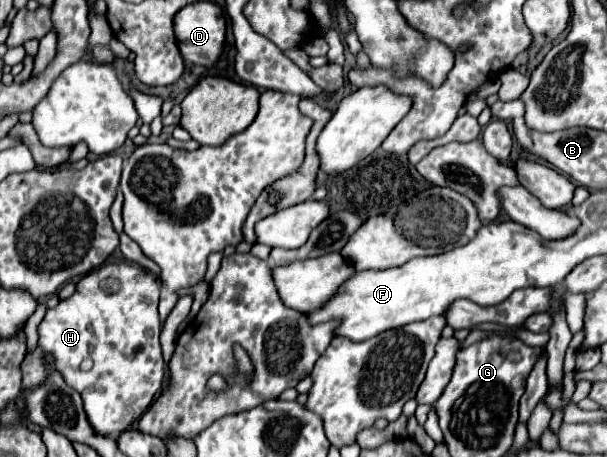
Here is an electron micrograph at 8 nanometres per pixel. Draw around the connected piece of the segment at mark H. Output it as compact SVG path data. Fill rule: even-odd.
M120 263L120 265L102 265L100 269L92 271L90 275L86 275L84 279L78 281L78 287L76 287L76 293L68 299L62 299L54 309L48 309L42 323L38 325L38 347L28 353L20 365L20 371L22 371L22 391L34 391L38 389L38 385L48 377L50 369L44 367L44 355L50 353L54 357L54 363L52 363L52 369L58 371L62 375L62 379L72 387L76 389L80 395L82 395L82 401L84 401L84 411L86 411L86 417L94 429L94 433L98 435L104 435L104 437L118 437L118 433L122 433L124 429L128 429L152 403L154 395L160 391L162 387L162 379L164 379L164 357L162 357L162 349L160 349L160 315L158 315L158 283L156 283L156 275L142 269L142 267L136 267L136 265L126 265L126 263Z

